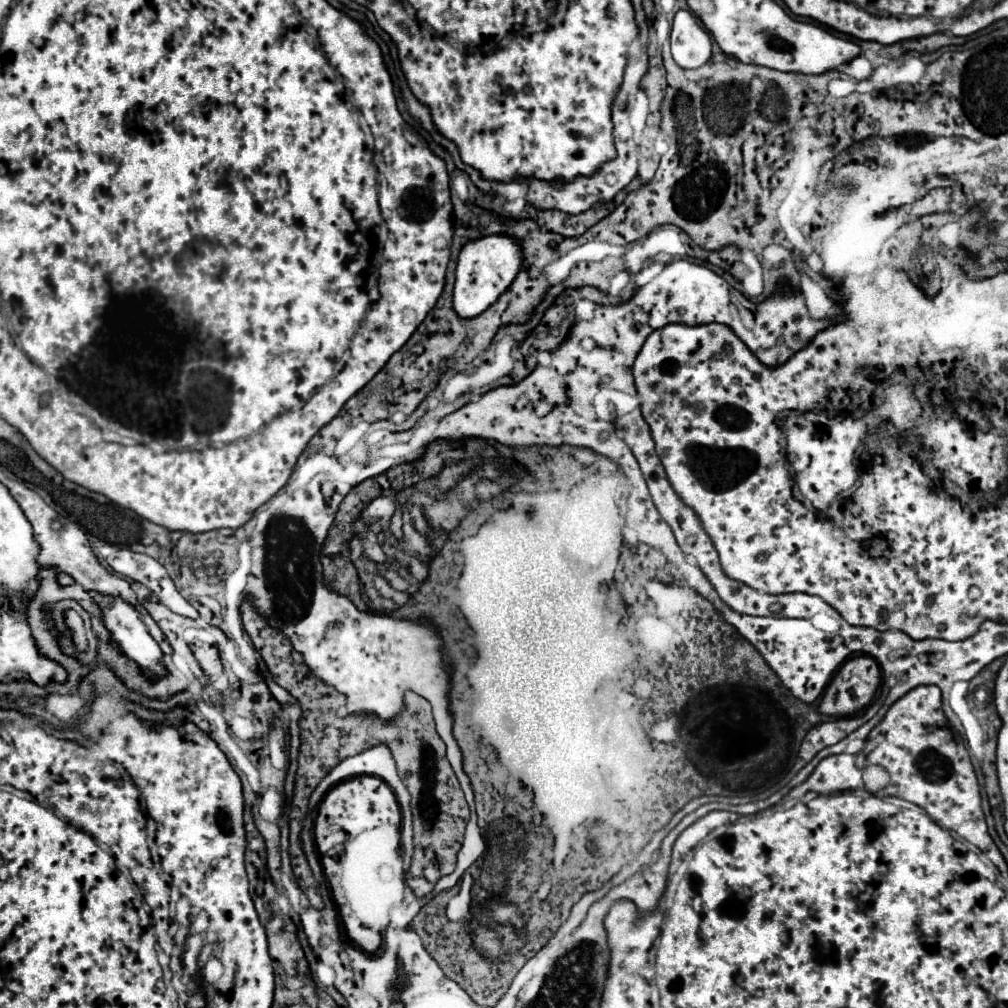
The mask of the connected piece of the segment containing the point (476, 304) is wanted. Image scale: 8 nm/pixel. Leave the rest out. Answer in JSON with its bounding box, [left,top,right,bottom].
[453,234,523,318]

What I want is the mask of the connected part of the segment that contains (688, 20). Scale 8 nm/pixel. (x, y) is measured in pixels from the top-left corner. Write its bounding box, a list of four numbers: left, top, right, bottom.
[671,10,711,68]

